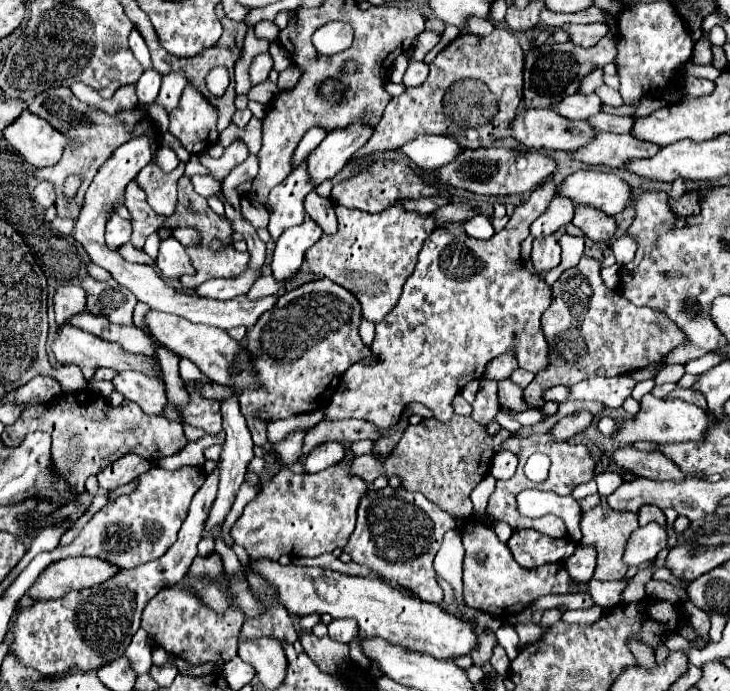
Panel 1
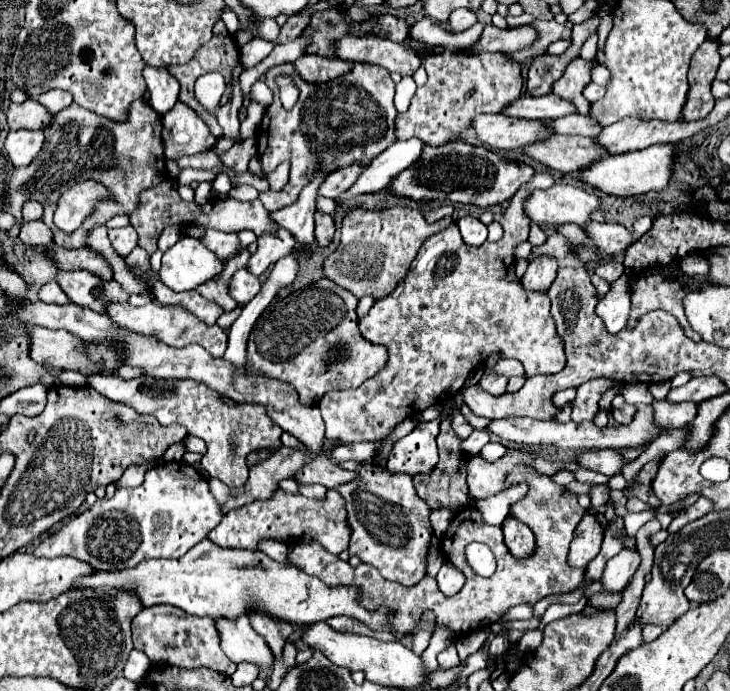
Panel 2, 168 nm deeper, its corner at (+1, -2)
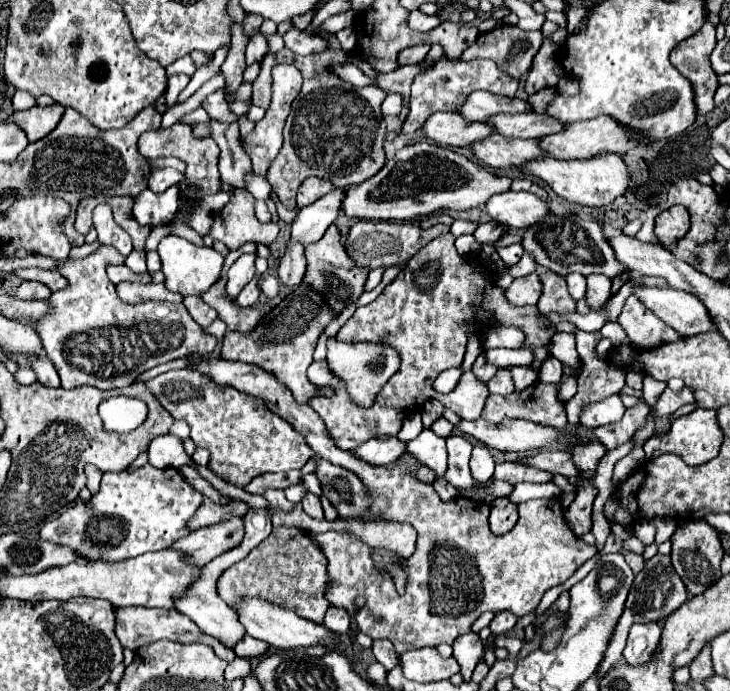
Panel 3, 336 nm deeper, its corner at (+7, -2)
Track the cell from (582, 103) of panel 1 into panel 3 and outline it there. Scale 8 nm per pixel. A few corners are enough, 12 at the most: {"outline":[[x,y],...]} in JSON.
{"outline":[[474,91],[458,109],[470,121],[494,113],[526,113],[532,105],[518,97]]}

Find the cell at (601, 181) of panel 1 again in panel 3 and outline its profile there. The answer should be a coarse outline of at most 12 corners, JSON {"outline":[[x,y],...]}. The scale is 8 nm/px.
{"outline":[[524,191],[490,197],[496,223],[528,229],[552,215],[548,199]]}

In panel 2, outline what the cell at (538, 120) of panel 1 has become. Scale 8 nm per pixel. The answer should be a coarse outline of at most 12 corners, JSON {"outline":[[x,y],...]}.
{"outline":[[476,115],[470,129],[492,149],[550,137],[544,121]]}

